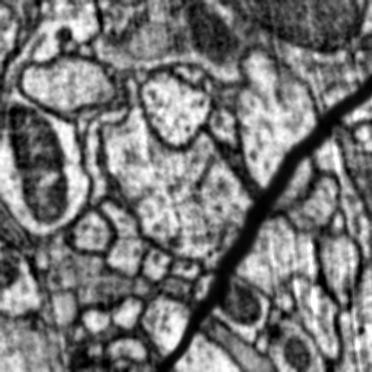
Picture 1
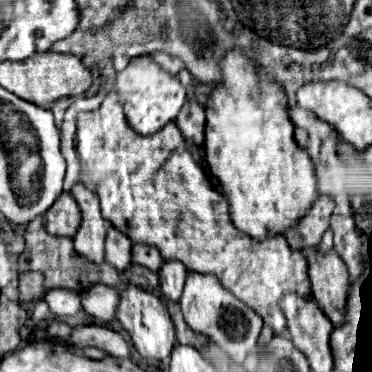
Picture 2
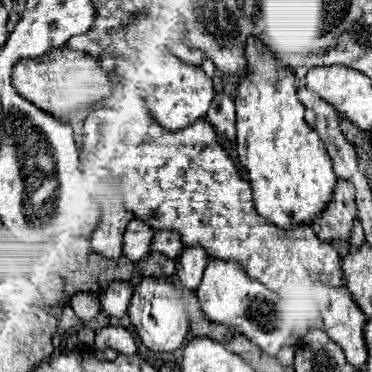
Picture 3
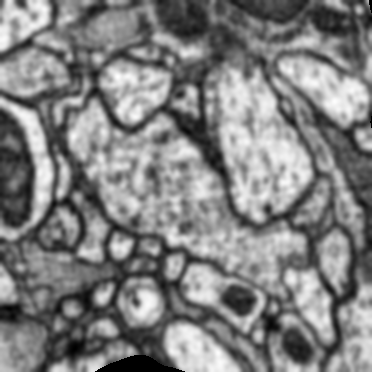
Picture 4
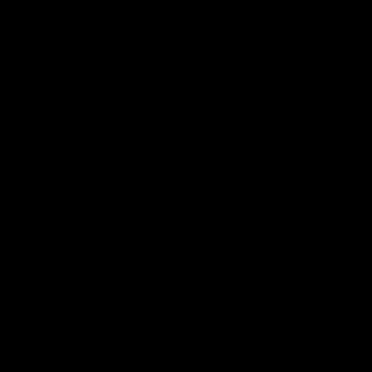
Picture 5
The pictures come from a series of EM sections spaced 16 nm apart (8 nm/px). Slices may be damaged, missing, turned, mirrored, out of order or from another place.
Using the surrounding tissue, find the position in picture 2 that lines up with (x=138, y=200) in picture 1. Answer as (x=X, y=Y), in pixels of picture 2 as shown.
(x=101, y=181)

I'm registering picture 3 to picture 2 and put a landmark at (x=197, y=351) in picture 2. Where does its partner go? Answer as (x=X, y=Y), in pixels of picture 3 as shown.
(x=218, y=342)

